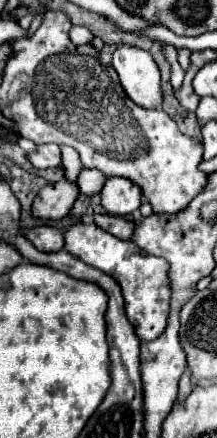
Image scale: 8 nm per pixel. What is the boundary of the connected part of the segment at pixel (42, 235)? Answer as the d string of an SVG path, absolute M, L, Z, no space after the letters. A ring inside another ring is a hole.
M40 225L40 227L32 227L26 235L34 247L38 251L60 251L64 247L64 235L58 227L46 227L46 225Z

